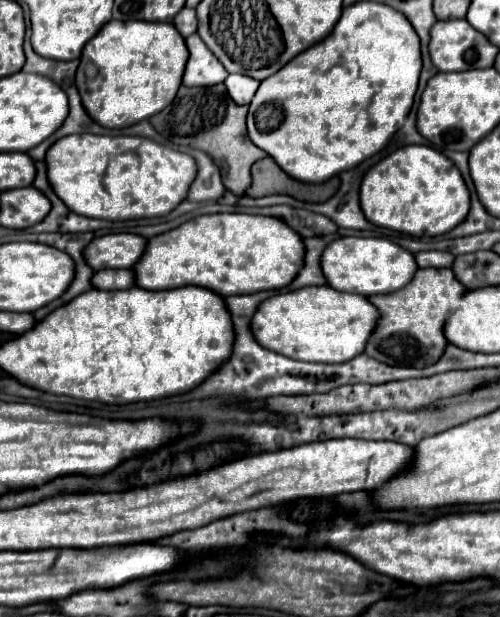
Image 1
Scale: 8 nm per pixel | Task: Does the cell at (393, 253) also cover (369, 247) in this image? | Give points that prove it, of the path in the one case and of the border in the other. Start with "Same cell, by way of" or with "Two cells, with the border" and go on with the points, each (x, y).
Same cell, by way of (371, 244)

